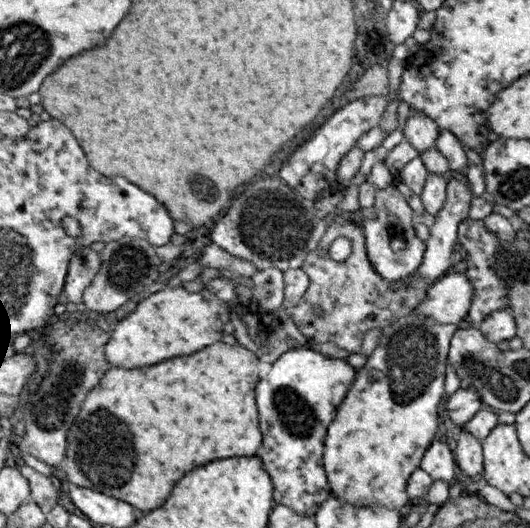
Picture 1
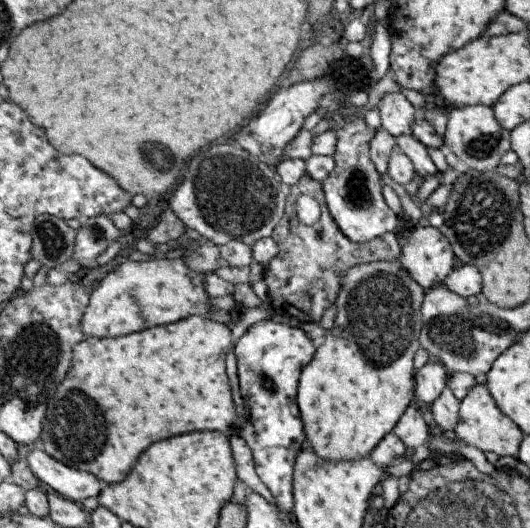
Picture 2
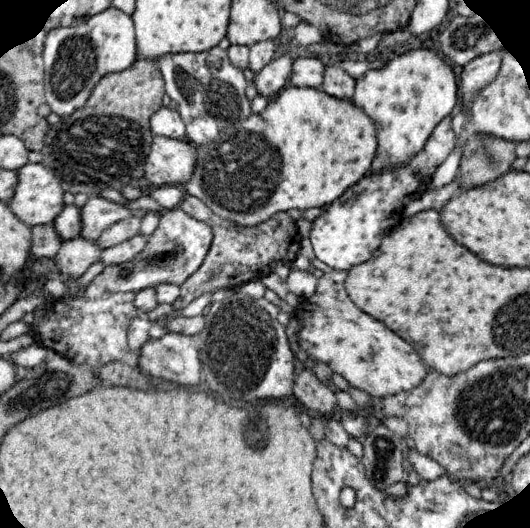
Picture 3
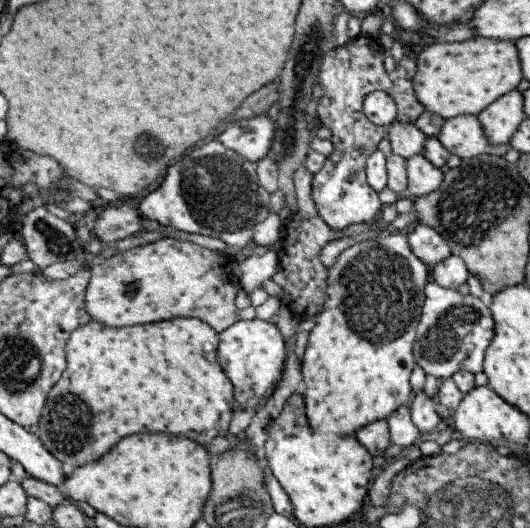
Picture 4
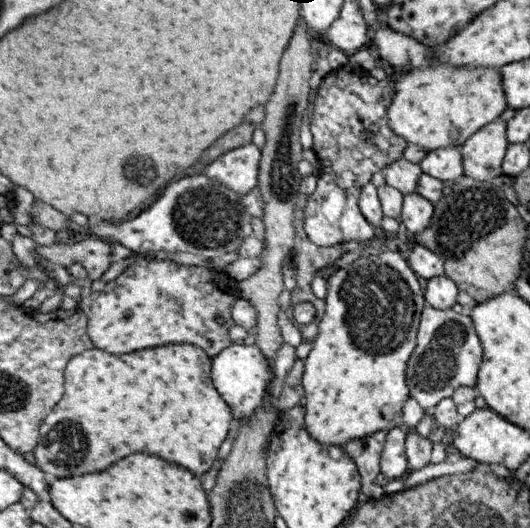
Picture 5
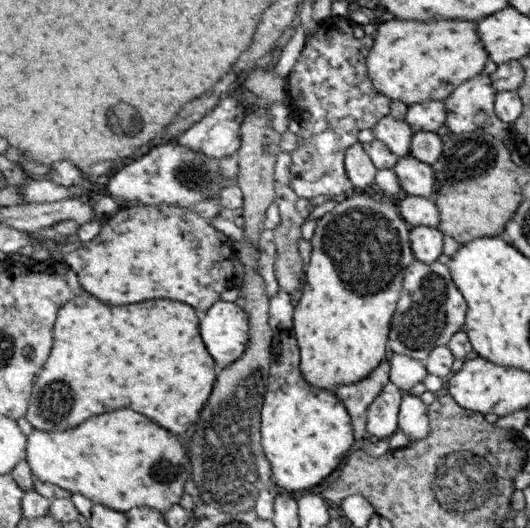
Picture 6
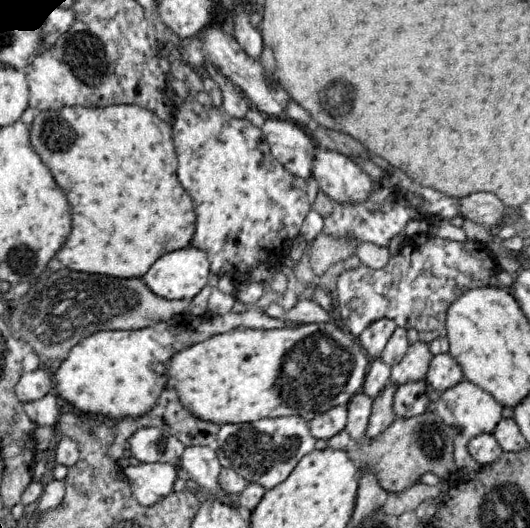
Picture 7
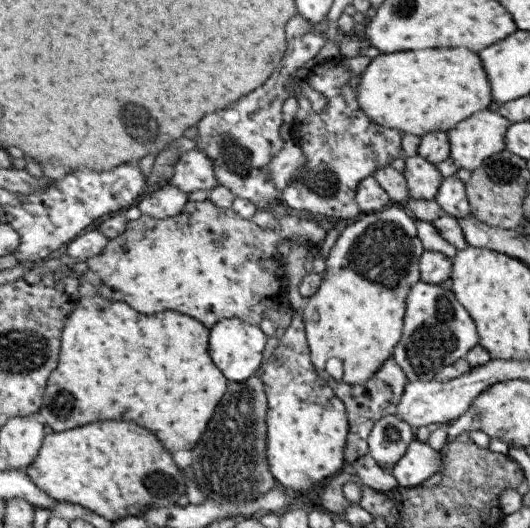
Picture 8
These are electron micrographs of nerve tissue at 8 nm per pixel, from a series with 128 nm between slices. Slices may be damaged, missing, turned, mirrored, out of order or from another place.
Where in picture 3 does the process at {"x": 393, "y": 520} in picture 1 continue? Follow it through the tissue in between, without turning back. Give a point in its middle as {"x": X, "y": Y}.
{"x": 406, "y": 99}

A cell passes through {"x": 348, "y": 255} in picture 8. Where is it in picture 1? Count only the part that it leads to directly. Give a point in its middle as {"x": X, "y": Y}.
{"x": 391, "y": 417}

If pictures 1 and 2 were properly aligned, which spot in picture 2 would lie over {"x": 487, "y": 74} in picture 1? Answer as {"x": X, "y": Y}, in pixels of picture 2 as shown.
{"x": 449, "y": 38}

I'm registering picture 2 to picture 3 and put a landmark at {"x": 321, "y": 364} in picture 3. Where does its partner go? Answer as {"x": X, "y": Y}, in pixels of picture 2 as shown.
{"x": 157, "y": 248}

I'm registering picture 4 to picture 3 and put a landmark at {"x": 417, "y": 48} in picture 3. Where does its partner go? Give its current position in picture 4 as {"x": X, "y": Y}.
{"x": 359, "y": 526}

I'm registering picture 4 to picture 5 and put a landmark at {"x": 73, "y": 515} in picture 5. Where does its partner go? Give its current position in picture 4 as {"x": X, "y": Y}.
{"x": 73, "y": 493}

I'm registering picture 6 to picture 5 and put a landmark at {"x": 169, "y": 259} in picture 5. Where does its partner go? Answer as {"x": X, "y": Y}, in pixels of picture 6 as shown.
{"x": 160, "y": 216}

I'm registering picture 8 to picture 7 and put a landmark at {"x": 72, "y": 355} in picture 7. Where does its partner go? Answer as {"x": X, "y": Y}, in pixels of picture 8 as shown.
{"x": 281, "y": 478}

